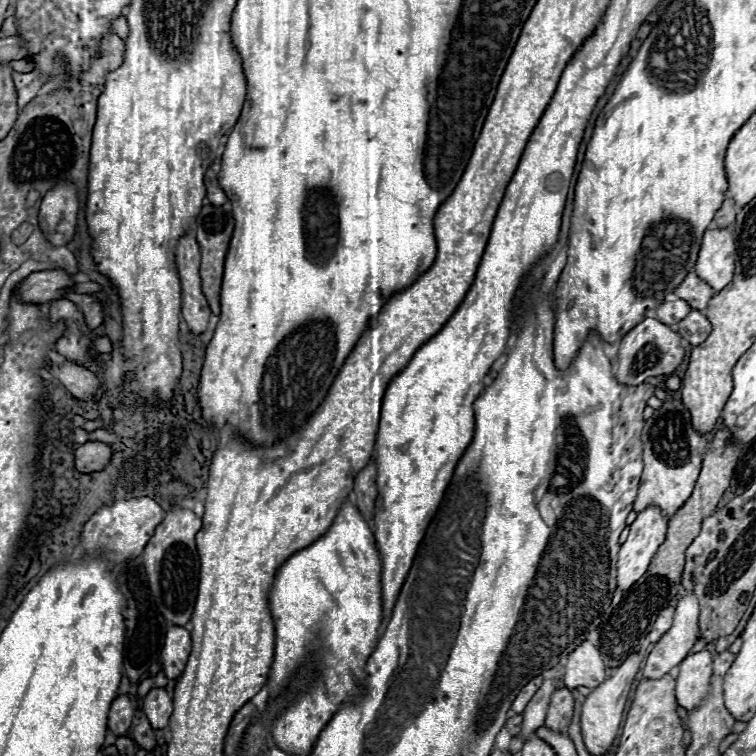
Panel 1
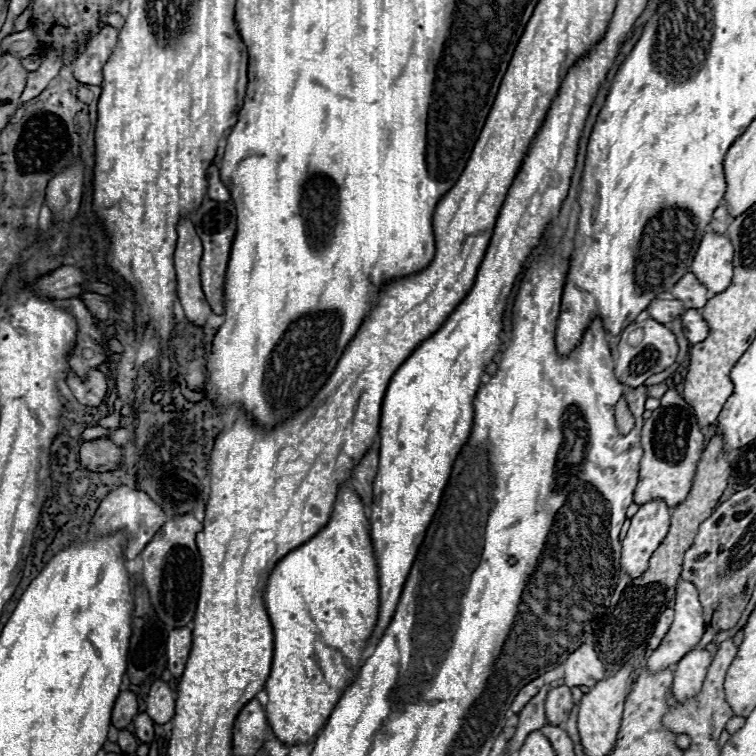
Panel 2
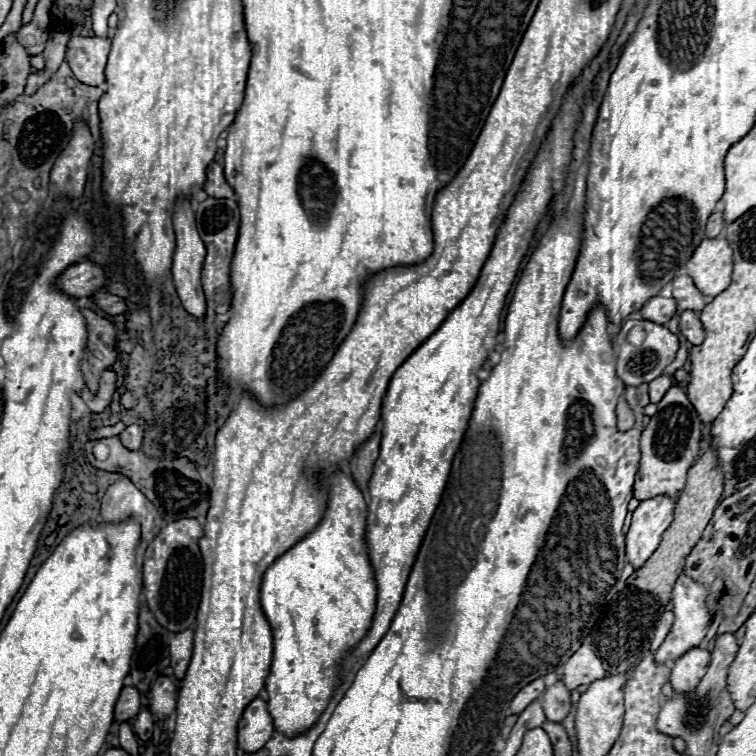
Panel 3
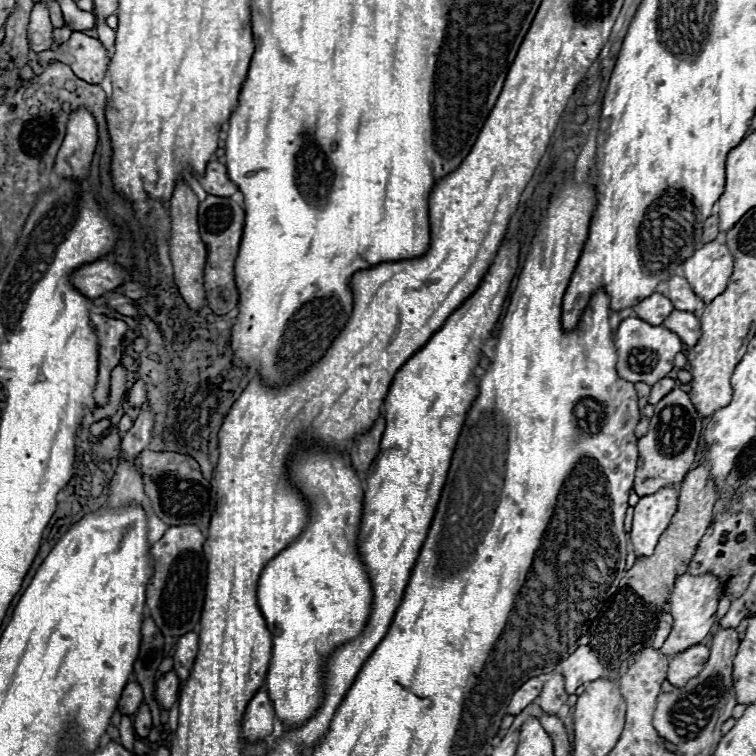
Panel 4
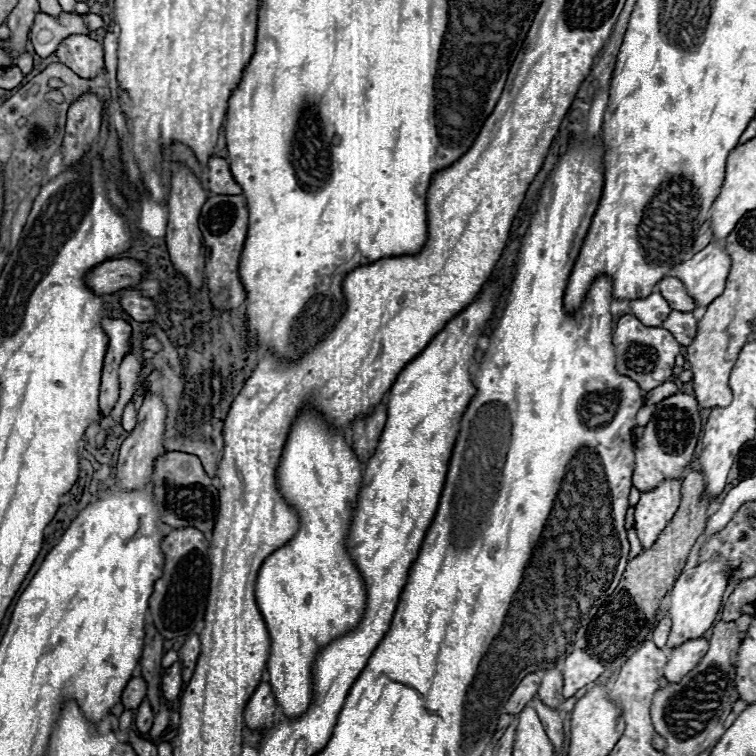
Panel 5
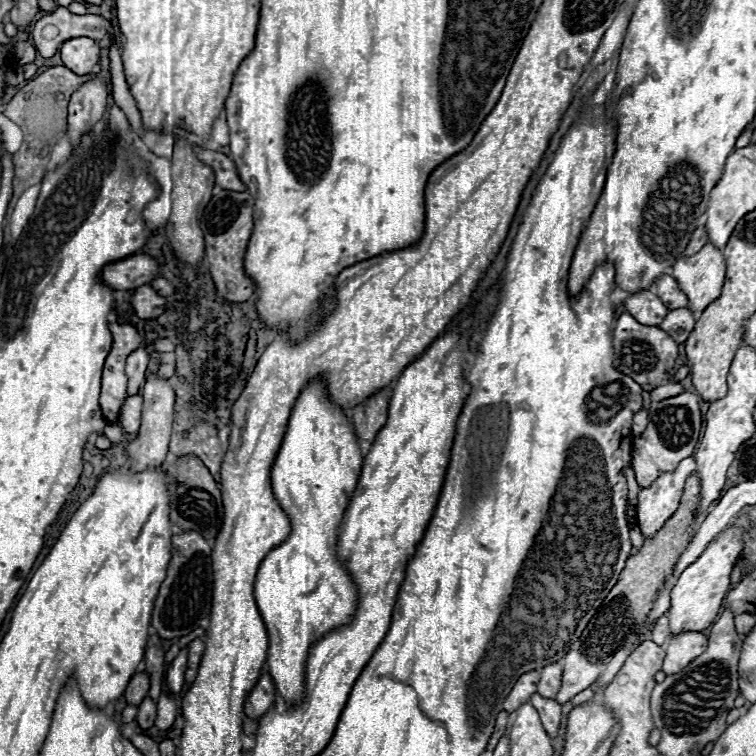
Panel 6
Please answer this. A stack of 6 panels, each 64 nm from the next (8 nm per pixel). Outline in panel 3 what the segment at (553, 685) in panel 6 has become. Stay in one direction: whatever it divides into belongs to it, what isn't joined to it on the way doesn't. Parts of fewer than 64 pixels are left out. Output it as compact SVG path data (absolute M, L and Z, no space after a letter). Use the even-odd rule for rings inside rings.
M558 680L556 684L552 684L550 688L546 688L544 698L542 698L542 706L546 712L546 718L550 722L562 722L568 712L570 712L570 690Z

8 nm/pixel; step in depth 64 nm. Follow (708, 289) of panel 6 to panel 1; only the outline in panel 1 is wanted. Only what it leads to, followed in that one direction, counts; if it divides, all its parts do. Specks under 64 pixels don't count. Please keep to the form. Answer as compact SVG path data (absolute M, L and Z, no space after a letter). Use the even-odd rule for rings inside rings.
M732 226L706 230L694 272L708 282L714 292L720 292L732 280L734 250Z

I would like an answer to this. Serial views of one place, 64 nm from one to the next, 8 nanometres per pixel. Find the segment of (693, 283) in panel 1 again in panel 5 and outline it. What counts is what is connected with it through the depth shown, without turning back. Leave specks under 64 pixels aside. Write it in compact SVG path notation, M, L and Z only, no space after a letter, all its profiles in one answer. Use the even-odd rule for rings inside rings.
M666 276L660 280L660 294L670 302L672 310L692 312L694 308L698 308L698 304L688 296L686 286L674 276Z

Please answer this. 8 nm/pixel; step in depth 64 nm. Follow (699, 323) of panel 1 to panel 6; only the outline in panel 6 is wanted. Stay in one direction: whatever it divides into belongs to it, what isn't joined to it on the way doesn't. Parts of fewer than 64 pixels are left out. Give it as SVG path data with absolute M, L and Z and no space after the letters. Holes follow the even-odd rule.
M678 308L678 310L670 310L668 316L662 320L660 328L666 330L678 344L684 344L686 338L690 336L690 332L694 330L694 316L692 310L688 308Z

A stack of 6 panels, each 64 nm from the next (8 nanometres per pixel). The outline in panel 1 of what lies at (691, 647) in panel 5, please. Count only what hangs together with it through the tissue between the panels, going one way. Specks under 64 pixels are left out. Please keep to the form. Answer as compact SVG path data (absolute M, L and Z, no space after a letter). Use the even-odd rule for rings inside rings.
M702 650L702 652L686 656L680 664L680 676L676 680L676 700L678 700L678 704L686 710L696 710L708 698L710 682L712 682L712 656L710 656L710 652Z

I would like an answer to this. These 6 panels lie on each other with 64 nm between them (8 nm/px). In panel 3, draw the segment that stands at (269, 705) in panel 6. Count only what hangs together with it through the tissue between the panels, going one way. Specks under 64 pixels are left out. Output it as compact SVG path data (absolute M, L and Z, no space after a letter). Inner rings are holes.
M254 698L244 708L244 714L238 722L238 748L246 754L254 754L270 740L272 732L274 726L266 702L262 698Z

